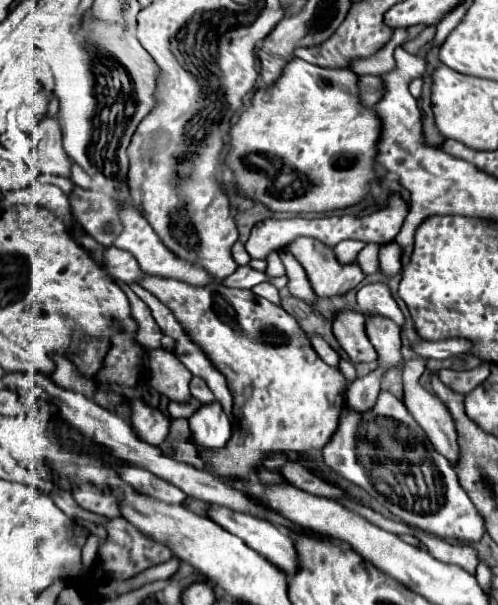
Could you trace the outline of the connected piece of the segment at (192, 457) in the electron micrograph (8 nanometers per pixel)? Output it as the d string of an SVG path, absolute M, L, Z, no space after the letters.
M178 418L172 422L172 430L170 430L170 436L166 438L164 444L160 444L162 452L166 456L172 456L174 460L180 460L180 462L186 462L194 468L204 468L204 462L200 460L196 448L188 442L188 436L190 436L190 430L188 430L188 420L184 418Z

